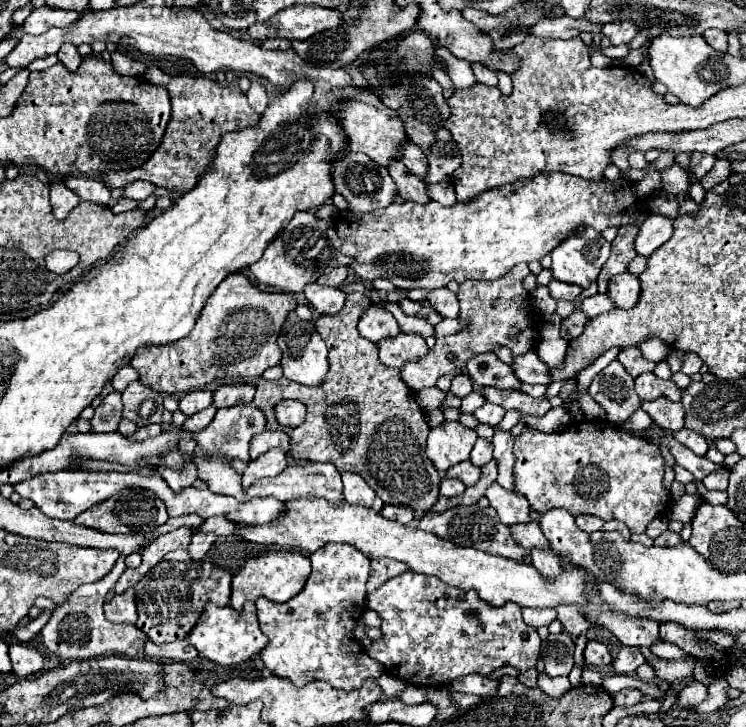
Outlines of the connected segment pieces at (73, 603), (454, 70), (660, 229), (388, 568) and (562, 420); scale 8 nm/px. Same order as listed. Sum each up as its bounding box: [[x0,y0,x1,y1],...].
[[40,555,146,661],[434,45,476,89],[636,213,672,257],[366,559,408,593],[524,407,570,433]]

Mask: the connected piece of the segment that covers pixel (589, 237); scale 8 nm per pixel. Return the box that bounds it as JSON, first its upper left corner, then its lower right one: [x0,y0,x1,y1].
[552,225,610,287]

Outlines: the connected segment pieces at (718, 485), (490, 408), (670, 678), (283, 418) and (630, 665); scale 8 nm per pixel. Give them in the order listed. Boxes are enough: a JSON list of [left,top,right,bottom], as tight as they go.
[[702,467,730,491],[474,401,504,425],[652,661,694,683],[274,399,306,427],[612,647,646,675]]

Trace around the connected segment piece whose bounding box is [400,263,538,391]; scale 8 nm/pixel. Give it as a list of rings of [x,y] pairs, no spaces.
[[[520,263],[514,265],[514,269],[510,269],[504,277],[494,281],[476,281],[476,279],[464,281],[456,295],[460,299],[458,321],[466,323],[466,329],[462,329],[456,335],[436,339],[436,345],[428,351],[424,359],[412,361],[400,371],[402,381],[414,391],[432,387],[438,377],[448,375],[454,369],[466,369],[468,359],[472,359],[478,353],[494,351],[496,345],[508,347],[512,355],[524,355],[528,351],[536,351],[538,327],[534,327],[530,319],[526,319],[526,309],[532,309],[532,305],[530,305],[530,295],[522,285],[528,273],[530,273],[528,265]]]

